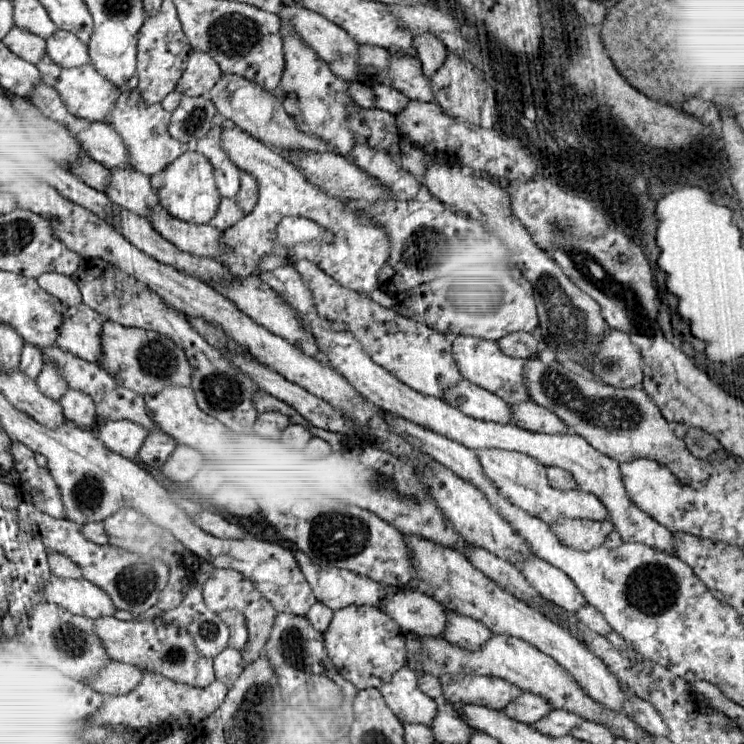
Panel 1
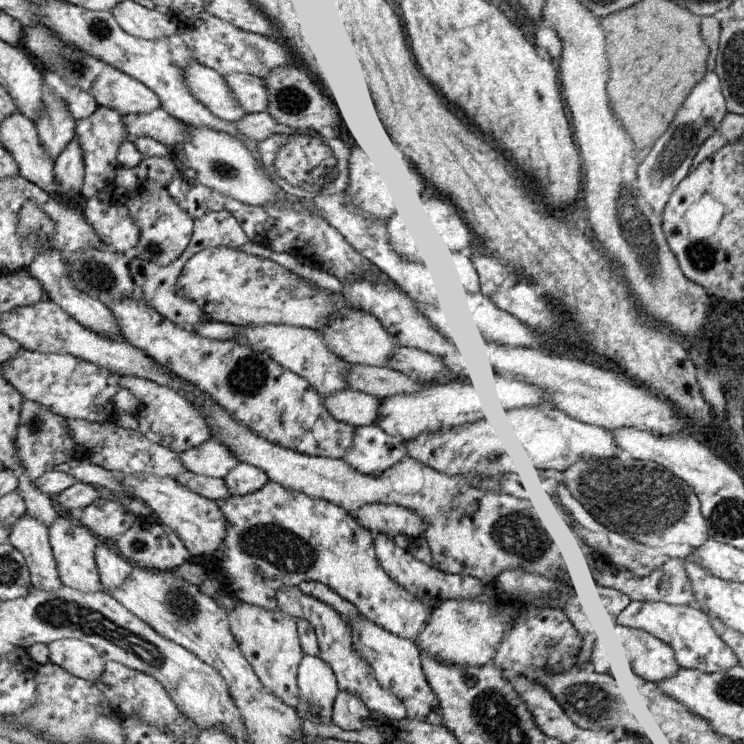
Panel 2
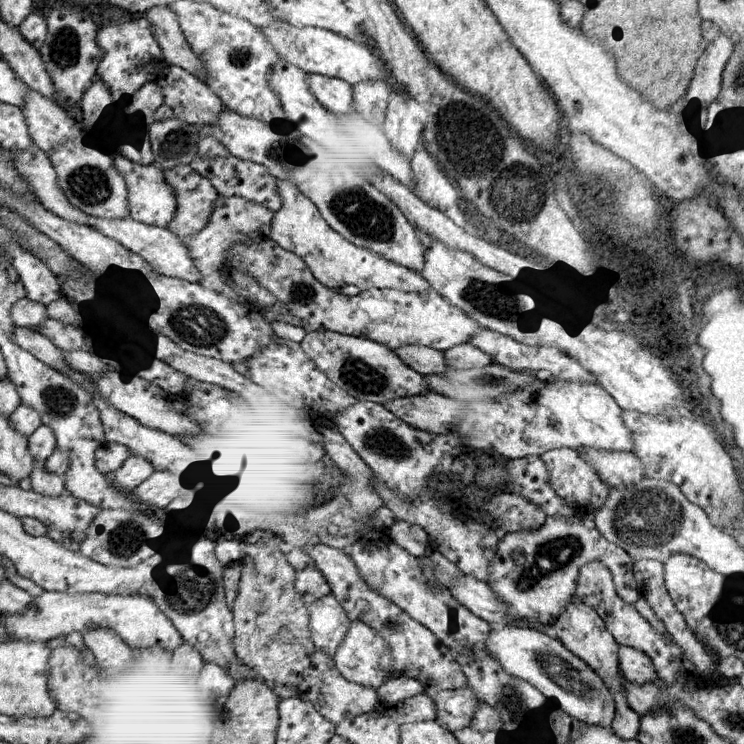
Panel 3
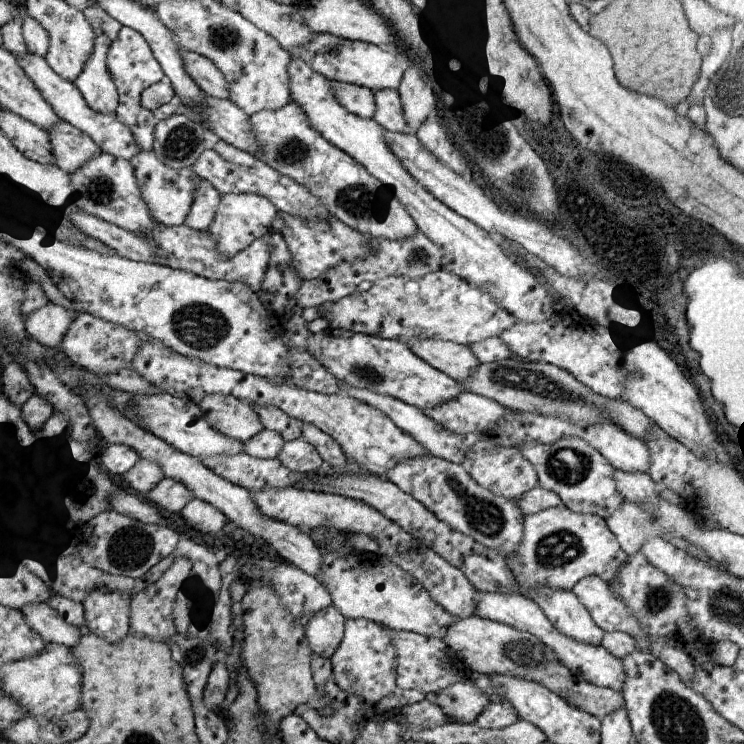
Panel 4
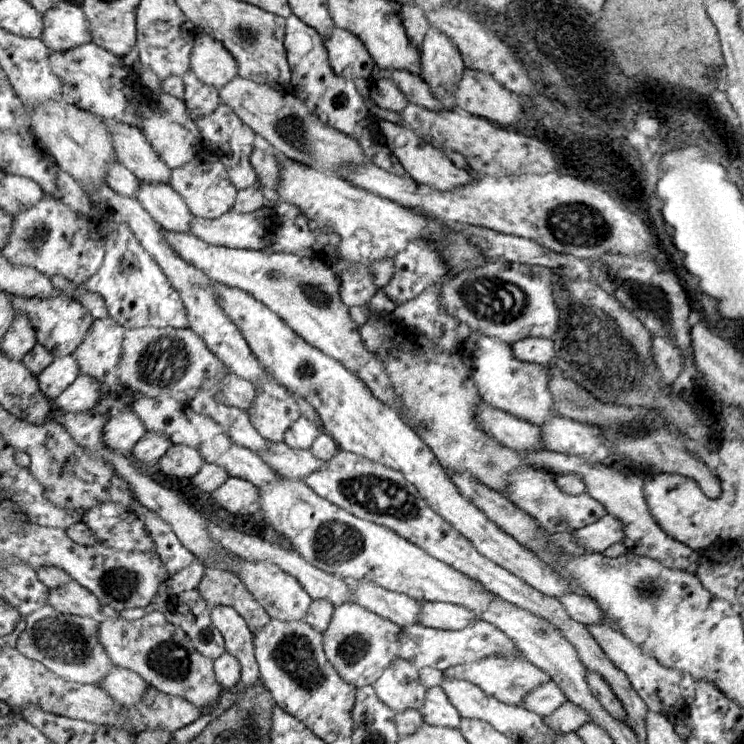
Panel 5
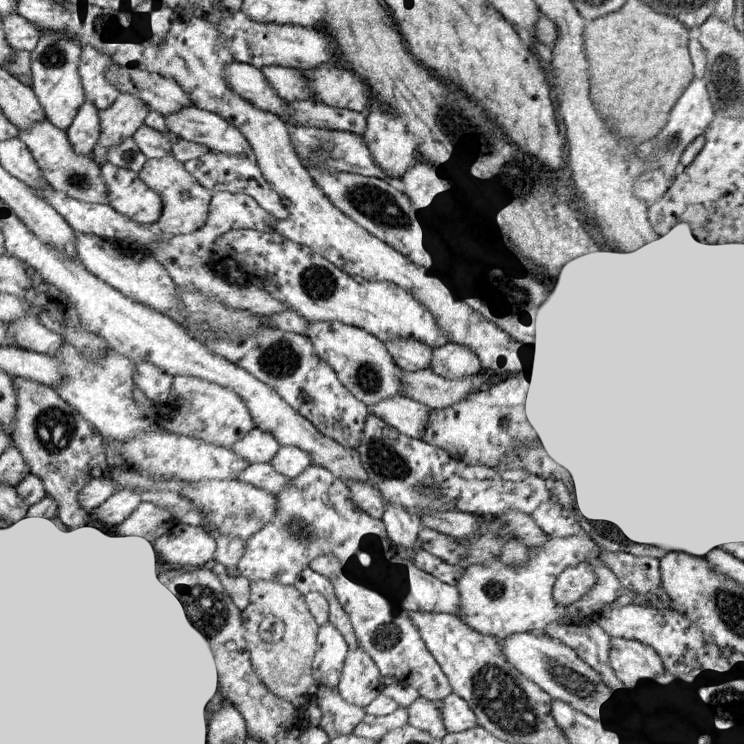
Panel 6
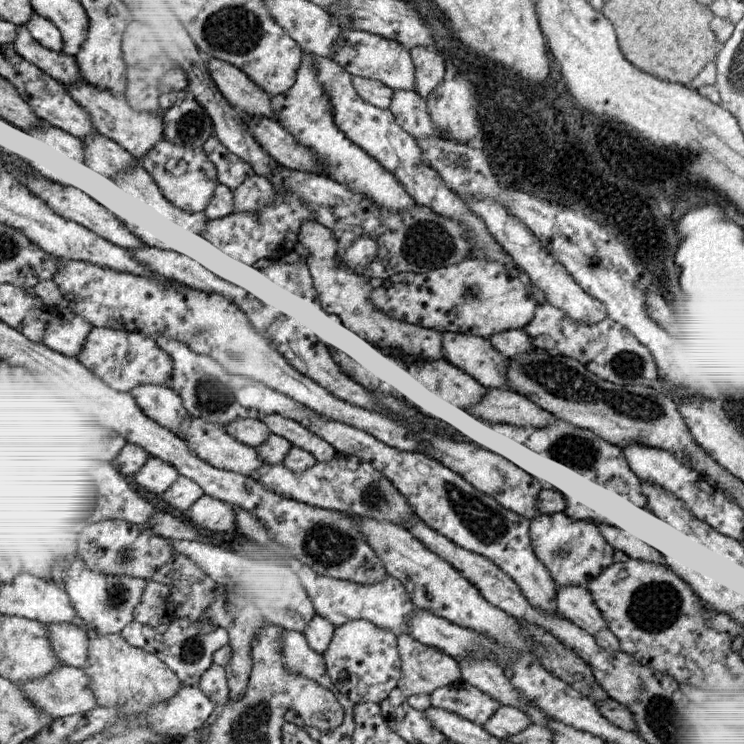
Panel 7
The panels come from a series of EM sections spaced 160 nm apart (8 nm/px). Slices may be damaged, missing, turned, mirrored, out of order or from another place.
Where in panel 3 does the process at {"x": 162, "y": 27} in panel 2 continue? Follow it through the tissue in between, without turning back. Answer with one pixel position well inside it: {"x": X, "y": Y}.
{"x": 163, "y": 21}

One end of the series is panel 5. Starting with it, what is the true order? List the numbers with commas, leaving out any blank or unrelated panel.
5, 1, 7, 4, 3, 6, 2

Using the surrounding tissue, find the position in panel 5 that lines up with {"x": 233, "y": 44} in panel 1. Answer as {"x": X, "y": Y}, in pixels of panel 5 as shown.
{"x": 242, "y": 45}

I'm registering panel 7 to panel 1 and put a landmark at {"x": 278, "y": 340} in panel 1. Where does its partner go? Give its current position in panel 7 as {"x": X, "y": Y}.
{"x": 274, "y": 341}

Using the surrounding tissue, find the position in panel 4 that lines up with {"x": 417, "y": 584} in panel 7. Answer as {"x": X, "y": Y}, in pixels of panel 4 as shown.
{"x": 421, "y": 577}

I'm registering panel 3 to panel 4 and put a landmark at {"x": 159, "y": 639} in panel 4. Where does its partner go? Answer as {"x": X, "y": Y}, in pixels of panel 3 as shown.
{"x": 152, "y": 628}

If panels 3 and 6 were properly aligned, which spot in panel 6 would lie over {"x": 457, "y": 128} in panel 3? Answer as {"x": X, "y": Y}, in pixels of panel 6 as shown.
{"x": 456, "y": 115}

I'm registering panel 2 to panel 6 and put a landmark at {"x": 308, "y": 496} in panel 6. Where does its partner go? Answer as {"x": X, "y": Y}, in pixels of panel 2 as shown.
{"x": 282, "y": 511}

